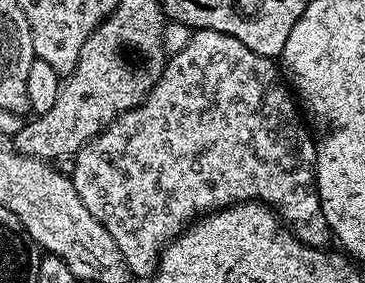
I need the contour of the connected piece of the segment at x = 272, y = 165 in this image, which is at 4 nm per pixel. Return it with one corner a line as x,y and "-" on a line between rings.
197,29
190,35
193,36
190,37
189,44
182,51
177,51
174,55
172,52
166,58
163,73
147,98
134,111
124,111
115,120
117,127
129,127
129,131
133,131
133,127
137,127
137,151
133,151
133,143
125,143
125,151
129,151
129,155
145,155
145,163
149,163
149,167
145,167
145,171
153,171
153,175
141,175
141,179
149,179
149,207
157,207
157,199
161,199
161,191
157,191
157,187
161,187
161,183
165,183
165,179
169,179
169,187
173,187
173,191
177,191
177,199
181,199
181,219
185,219
185,215
192,215
194,219
197,219
200,216
231,207
235,203
260,201
280,215
282,223
296,235
299,241
312,247
328,248
331,243
331,232
327,225
327,217
323,217
323,209
317,192
317,145
310,128
306,126
299,114
298,104
295,102
278,64
273,59
268,59
247,49
247,45
243,45
243,41
235,41
235,37
222,31

